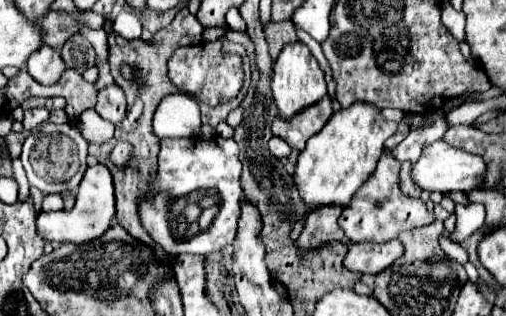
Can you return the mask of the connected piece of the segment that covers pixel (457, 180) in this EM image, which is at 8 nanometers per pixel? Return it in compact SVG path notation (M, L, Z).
M434 141L424 145L420 159L412 165L412 181L418 189L422 191L472 191L472 189L480 189L480 177L482 177L482 169L486 169L482 157L460 151L456 147L450 147L444 141Z

